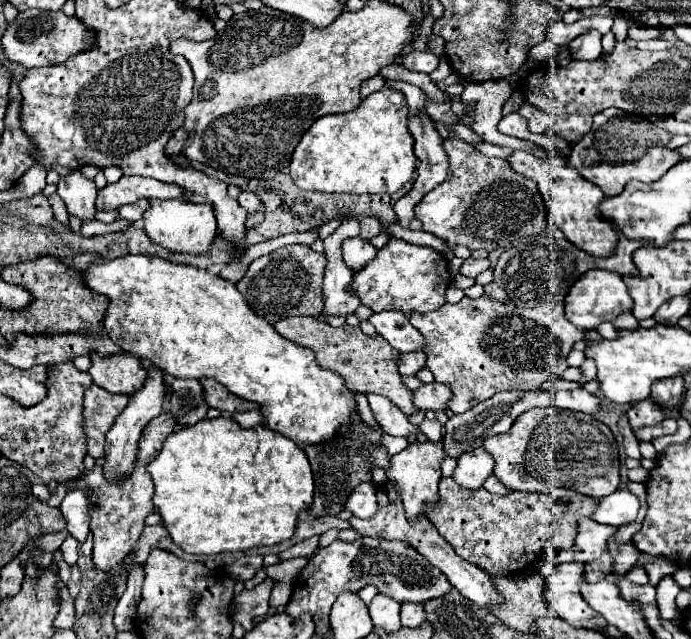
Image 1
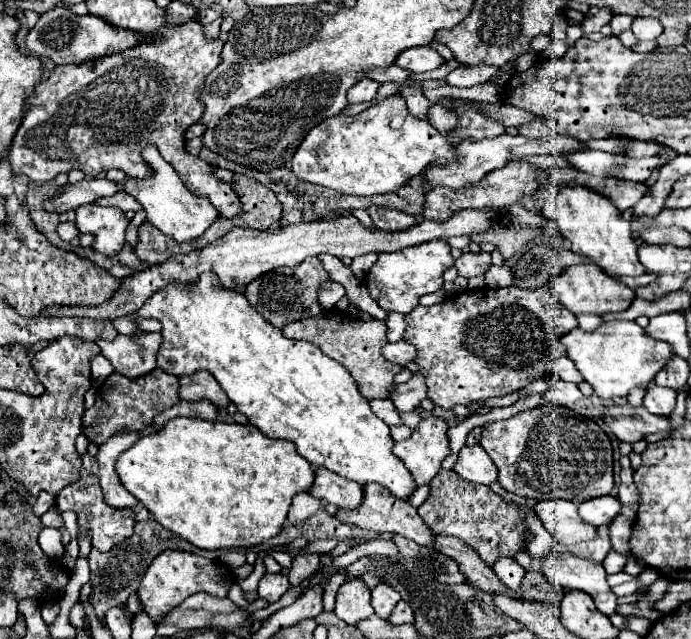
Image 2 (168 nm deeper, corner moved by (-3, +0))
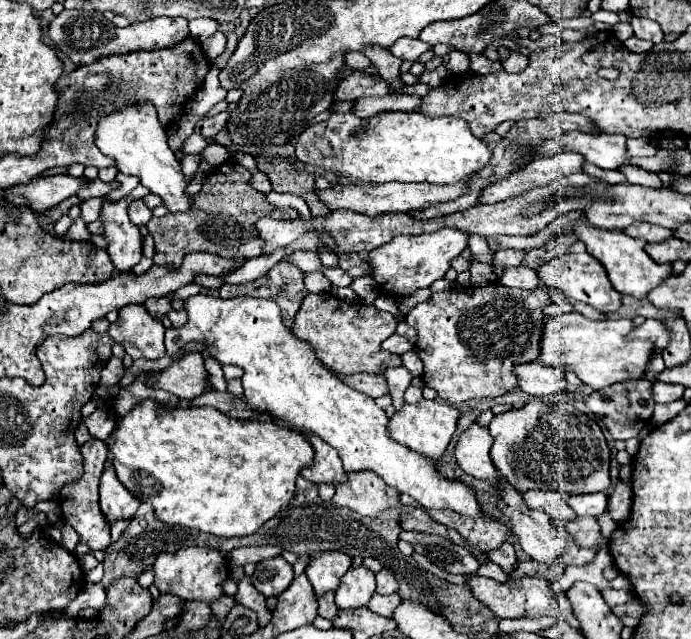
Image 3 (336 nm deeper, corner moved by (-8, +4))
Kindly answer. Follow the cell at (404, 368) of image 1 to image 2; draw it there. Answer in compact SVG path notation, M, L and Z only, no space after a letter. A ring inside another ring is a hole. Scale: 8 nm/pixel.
M401 341L401 343L387 343L387 345L383 345L381 353L383 353L383 357L387 361L397 363L397 365L407 365L409 361L415 359L415 347L405 343L405 341Z

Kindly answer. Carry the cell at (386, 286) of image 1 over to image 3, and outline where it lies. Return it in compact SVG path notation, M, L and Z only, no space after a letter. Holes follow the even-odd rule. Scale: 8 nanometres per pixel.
M440 229L430 235L402 235L392 239L386 245L370 251L370 261L374 263L372 277L380 289L380 293L402 299L410 297L414 291L430 287L436 279L442 279L444 273L450 269L450 261L458 257L466 249L468 235L456 229Z

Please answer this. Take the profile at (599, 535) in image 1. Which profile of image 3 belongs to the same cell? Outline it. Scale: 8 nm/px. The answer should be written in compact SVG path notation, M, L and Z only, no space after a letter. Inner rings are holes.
M526 491L522 493L522 497L530 509L544 511L552 519L564 519L564 521L576 519L576 513L568 505L568 495L562 491Z

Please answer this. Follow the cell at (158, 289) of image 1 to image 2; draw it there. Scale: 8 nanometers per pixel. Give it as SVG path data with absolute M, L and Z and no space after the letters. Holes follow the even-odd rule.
M203 273L201 279L193 285L171 283L171 287L151 295L143 309L135 311L133 315L115 319L115 329L123 335L133 335L139 331L133 323L133 317L153 317L161 321L163 345L157 353L159 369L171 375L189 375L197 369L207 369L223 387L227 397L237 405L237 411L241 411L251 425L255 425L271 439L285 439L295 443L299 455L303 455L309 463L327 467L329 471L359 485L379 483L401 499L411 497L411 493L417 489L403 461L399 461L391 451L395 441L389 435L389 427L371 411L369 401L359 393L351 373L341 363L327 357L315 343L283 337L281 329L265 321L247 303L243 293L221 287L213 273Z

